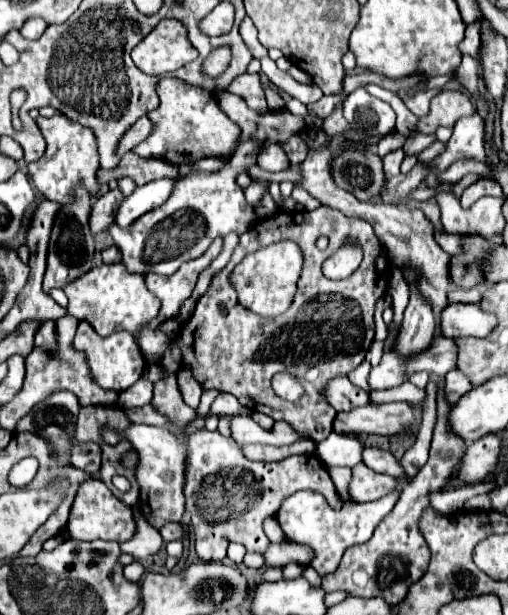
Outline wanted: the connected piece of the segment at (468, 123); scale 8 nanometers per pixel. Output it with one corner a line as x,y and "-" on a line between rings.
478,110
472,116
464,116
456,122
454,134
446,144
446,152
430,162
430,164
434,164
434,170
426,178
428,186
436,186
438,184
436,174
460,158
474,158
474,160
482,160
482,162
486,160
482,126
484,126
484,122
482,122

